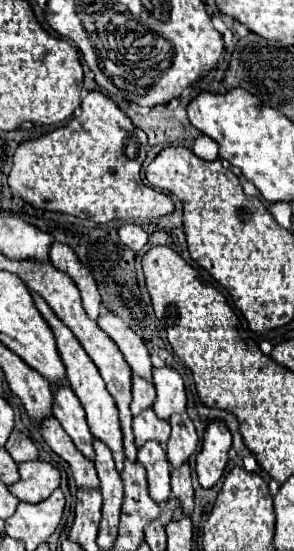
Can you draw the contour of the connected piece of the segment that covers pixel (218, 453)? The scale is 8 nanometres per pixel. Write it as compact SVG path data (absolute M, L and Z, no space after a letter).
M211 420L205 436L201 452L197 454L197 476L203 488L211 488L221 476L229 460L231 448L231 432L223 420Z

